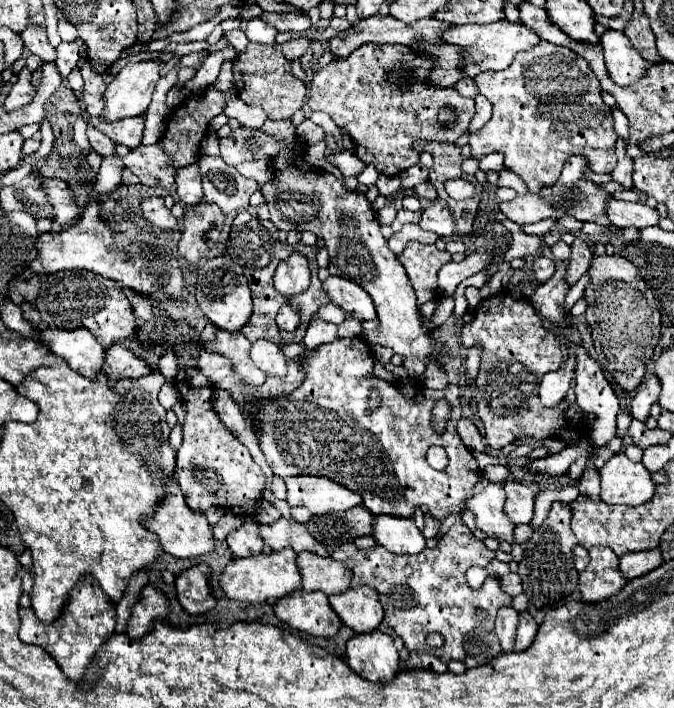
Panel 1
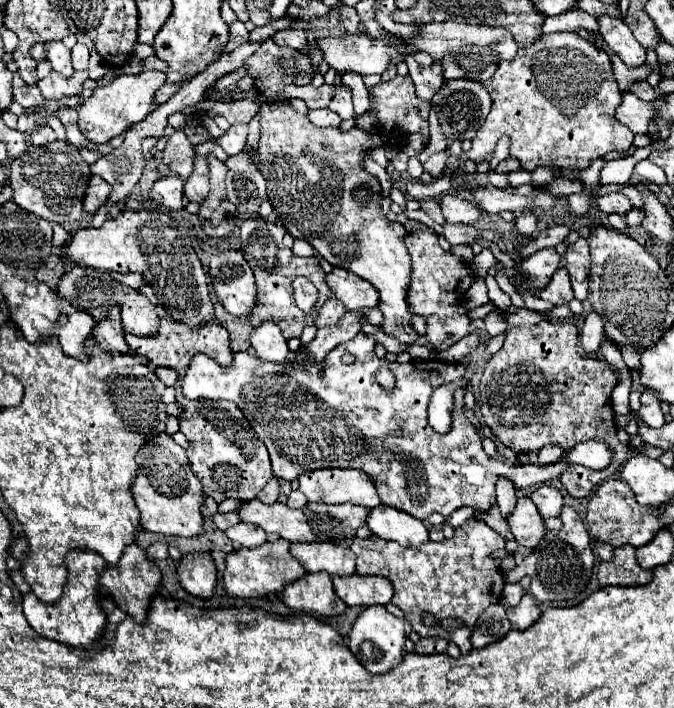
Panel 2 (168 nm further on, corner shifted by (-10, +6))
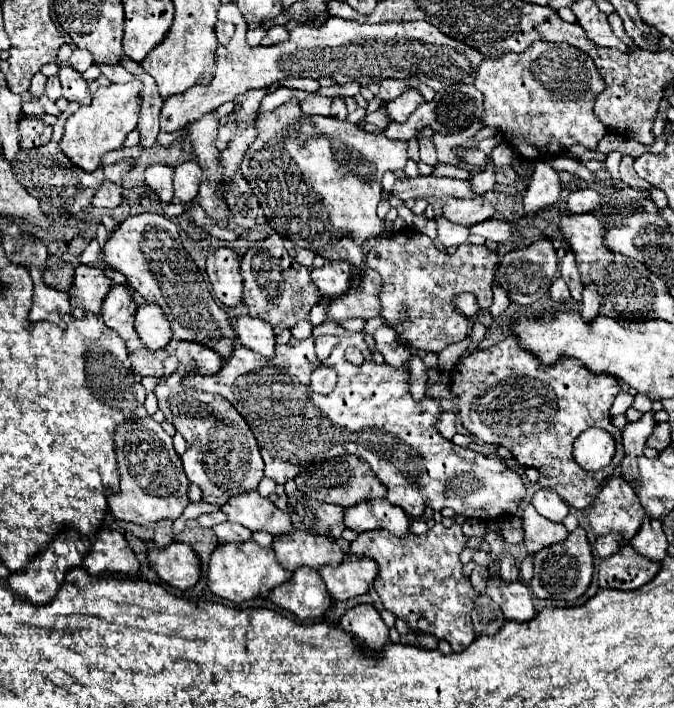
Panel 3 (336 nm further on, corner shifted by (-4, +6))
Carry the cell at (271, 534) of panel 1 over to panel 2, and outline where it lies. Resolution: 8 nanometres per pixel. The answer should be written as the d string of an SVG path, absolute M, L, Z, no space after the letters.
M251 499L243 503L243 507L239 509L239 517L241 521L259 525L265 533L275 533L291 543L319 541L311 531L303 511L289 509L283 503L265 505L259 499Z

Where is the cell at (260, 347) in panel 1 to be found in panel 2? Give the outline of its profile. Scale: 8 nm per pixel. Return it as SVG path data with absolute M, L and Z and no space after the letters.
M267 321L261 327L253 329L249 341L251 341L253 349L257 351L257 357L261 357L263 361L283 363L283 361L287 361L291 357L287 341L281 335L281 329L271 321Z

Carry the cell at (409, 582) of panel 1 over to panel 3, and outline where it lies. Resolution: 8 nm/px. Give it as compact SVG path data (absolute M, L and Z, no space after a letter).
M435 523L423 537L413 533L397 539L389 531L369 531L361 533L351 543L351 553L365 555L377 561L379 575L373 581L385 609L393 611L397 617L405 619L411 631L431 633L437 639L445 639L453 651L463 651L475 639L471 625L471 609L475 599L475 589L469 579L461 573L459 553L465 547L467 537L459 531L459 525L443 527Z

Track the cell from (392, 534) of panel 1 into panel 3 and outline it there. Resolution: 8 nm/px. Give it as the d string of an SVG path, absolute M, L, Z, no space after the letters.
M373 499L355 503L353 507L345 509L343 527L357 533L387 529L393 535L403 537L409 533L409 519L401 507L391 505L387 499Z

